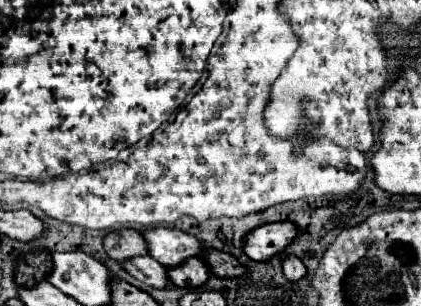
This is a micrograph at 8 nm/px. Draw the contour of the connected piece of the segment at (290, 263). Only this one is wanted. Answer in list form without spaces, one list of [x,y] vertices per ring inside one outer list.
[[[285,256],[283,258],[283,274],[285,274],[287,280],[297,282],[297,280],[301,280],[305,276],[305,272],[307,272],[305,264],[297,256]]]

